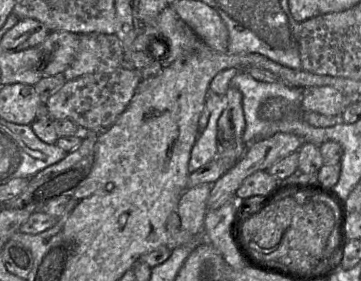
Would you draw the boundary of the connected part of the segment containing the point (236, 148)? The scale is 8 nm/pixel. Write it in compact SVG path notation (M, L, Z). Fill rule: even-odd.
M229 87L226 96L226 108L217 124L217 158L222 160L239 160L248 145L243 140L246 127L243 96L235 87Z

